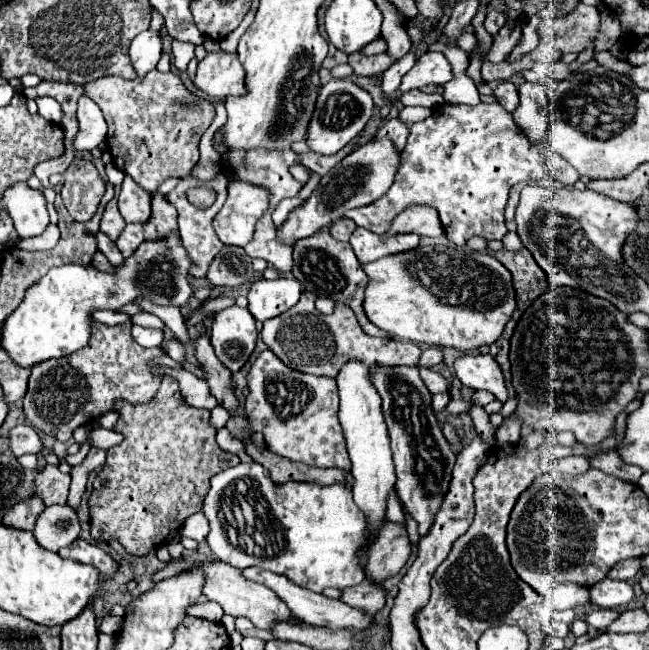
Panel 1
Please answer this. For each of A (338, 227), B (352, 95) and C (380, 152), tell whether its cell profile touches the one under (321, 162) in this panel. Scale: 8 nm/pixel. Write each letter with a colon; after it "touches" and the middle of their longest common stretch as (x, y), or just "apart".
A: apart
B: touches (336, 152)
C: touches (336, 164)

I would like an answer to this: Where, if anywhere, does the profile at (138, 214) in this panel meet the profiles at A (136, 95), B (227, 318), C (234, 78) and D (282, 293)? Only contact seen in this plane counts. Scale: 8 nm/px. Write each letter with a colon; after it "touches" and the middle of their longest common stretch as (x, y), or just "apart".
A: touches (138, 184)
B: apart
C: apart
D: apart

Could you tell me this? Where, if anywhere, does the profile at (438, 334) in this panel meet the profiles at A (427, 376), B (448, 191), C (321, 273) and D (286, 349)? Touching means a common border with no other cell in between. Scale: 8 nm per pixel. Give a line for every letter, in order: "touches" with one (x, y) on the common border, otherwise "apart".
A: apart
B: touches (458, 246)
C: touches (363, 307)
D: touches (407, 340)

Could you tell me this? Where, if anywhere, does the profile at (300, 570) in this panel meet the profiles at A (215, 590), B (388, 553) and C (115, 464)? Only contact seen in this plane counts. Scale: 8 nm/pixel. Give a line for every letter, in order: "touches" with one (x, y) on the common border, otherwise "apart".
A: touches (229, 564)
B: touches (364, 572)
C: touches (210, 482)

